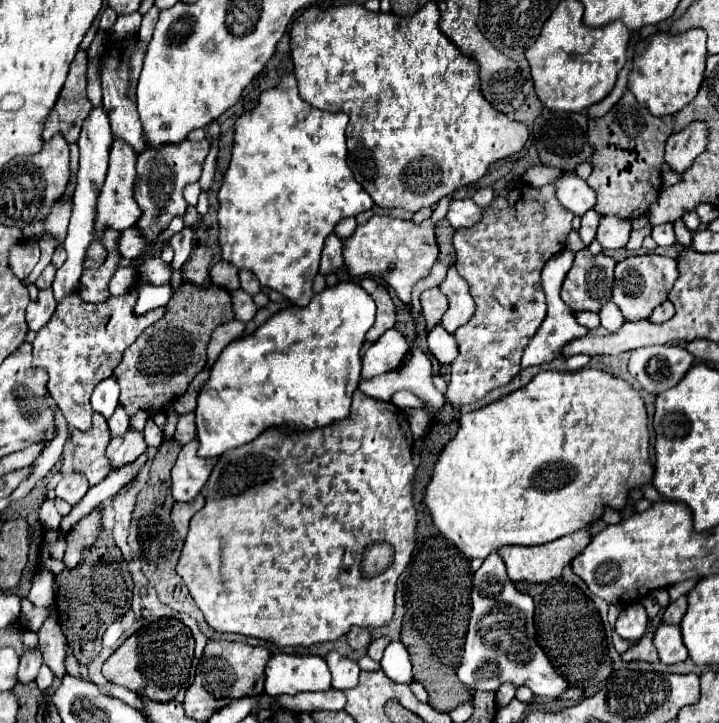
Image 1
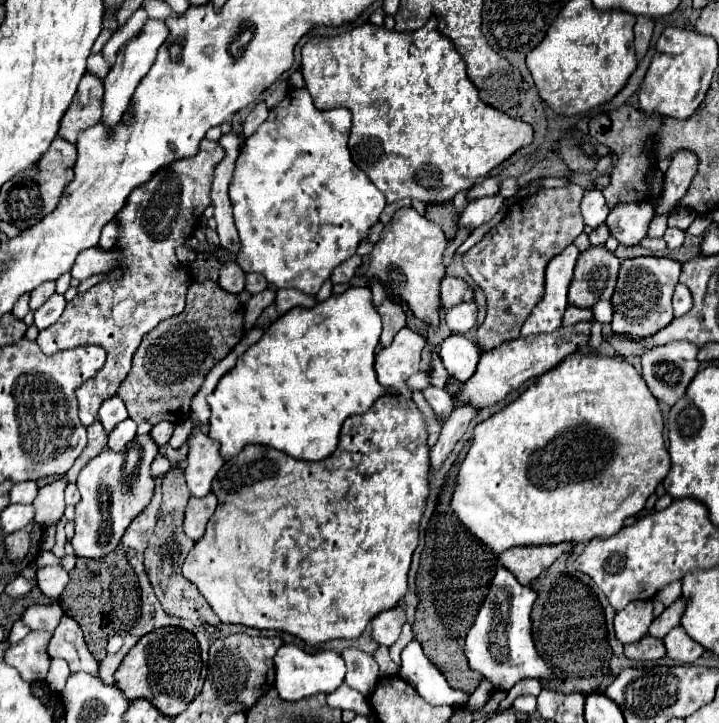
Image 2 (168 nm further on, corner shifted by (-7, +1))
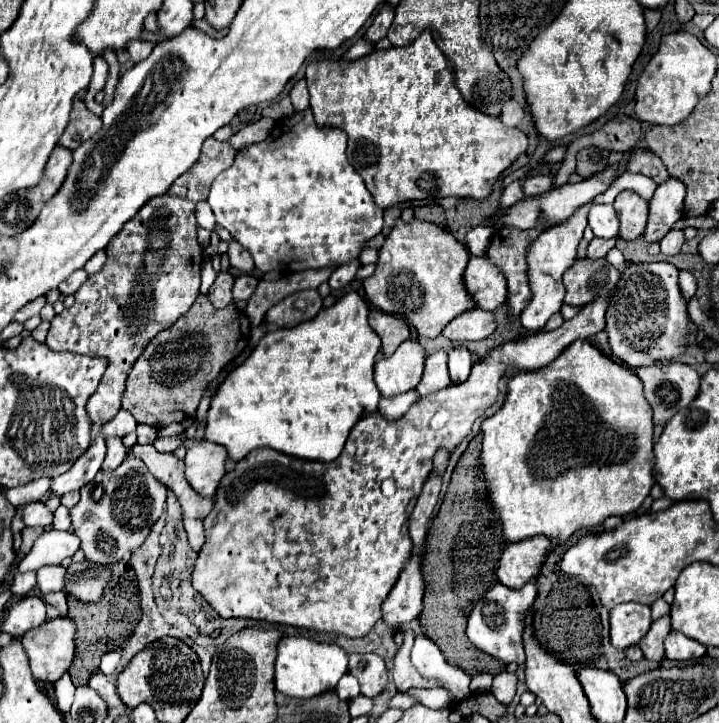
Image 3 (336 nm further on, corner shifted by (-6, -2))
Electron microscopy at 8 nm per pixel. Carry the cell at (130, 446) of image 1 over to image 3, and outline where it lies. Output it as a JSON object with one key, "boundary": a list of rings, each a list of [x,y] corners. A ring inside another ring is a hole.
{"boundary":[[[127,455],[115,471],[99,471],[93,483],[81,487],[81,499],[71,509],[73,533],[81,539],[85,559],[107,565],[129,557],[131,551],[145,541],[149,529],[163,513],[165,497],[167,487],[147,473],[143,461],[135,455]]]}

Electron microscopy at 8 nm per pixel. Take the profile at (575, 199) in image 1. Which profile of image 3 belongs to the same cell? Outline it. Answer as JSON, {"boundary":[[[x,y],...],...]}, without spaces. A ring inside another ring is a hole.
{"boundary":[[[593,205],[589,211],[589,227],[593,229],[595,237],[617,237],[619,219],[613,205]]]}

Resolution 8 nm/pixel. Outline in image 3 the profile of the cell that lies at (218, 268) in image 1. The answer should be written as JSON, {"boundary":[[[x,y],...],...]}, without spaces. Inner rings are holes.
{"boundary":[[[229,271],[217,273],[217,279],[209,289],[209,299],[215,307],[221,309],[233,303],[233,283],[235,283],[235,277]]]}

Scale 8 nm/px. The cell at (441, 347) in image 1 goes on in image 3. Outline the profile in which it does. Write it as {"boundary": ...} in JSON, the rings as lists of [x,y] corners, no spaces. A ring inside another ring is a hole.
{"boundary":[[[455,345],[449,349],[449,375],[453,383],[463,383],[471,373],[473,357],[465,345]]]}

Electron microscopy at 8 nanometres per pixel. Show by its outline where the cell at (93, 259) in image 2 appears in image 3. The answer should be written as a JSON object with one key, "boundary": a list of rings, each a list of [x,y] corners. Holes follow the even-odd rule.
{"boundary":[[[85,269],[73,271],[73,273],[59,285],[59,291],[61,291],[63,295],[71,295],[71,293],[75,293],[85,281],[87,281],[87,271],[85,271]]]}

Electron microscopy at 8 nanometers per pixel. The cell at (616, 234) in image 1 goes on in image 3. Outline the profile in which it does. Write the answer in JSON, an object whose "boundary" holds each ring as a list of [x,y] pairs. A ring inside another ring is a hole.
{"boundary":[[[621,191],[615,197],[615,211],[619,217],[619,237],[625,241],[635,241],[643,235],[647,225],[647,201],[641,199],[635,191]]]}

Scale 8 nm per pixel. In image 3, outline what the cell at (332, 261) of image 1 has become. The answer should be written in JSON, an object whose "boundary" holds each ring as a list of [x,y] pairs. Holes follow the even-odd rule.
{"boundary":[[[355,259],[355,261],[351,261],[351,263],[347,263],[347,265],[339,267],[339,269],[335,269],[333,275],[329,277],[331,289],[341,289],[341,287],[349,285],[355,279],[359,267],[361,267],[361,263],[359,263],[359,259]]]}

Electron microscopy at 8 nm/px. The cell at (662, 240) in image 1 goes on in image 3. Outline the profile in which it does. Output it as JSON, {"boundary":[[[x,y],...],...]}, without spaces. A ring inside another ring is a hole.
{"boundary":[[[671,229],[659,243],[661,243],[661,253],[663,255],[677,255],[681,245],[683,245],[685,237],[683,237],[683,231],[679,229]]]}

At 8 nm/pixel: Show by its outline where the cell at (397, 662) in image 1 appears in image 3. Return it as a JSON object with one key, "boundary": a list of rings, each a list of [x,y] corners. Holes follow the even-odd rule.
{"boundary":[[[425,635],[415,637],[411,663],[421,673],[423,679],[437,681],[441,689],[445,689],[453,697],[453,701],[463,701],[467,695],[471,695],[469,691],[471,677],[461,667],[449,665],[443,659],[441,651],[435,647],[435,643],[431,643],[431,639],[427,639]]]}

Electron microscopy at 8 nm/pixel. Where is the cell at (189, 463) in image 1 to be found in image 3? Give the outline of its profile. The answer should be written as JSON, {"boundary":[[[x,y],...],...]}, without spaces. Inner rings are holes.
{"boundary":[[[171,423],[169,427],[159,429],[163,437],[179,437],[181,445],[187,449],[185,465],[187,465],[187,481],[189,485],[203,497],[213,497],[221,477],[225,475],[227,451],[221,445],[215,445],[207,439],[195,439],[185,435],[185,427],[179,423]]]}

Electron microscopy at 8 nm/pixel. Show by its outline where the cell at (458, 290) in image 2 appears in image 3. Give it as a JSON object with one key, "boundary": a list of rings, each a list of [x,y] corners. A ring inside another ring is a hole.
{"boundary":[[[471,257],[469,265],[463,273],[463,285],[467,293],[473,297],[475,305],[485,311],[493,311],[495,307],[505,303],[507,287],[501,271],[491,265],[485,257]]]}

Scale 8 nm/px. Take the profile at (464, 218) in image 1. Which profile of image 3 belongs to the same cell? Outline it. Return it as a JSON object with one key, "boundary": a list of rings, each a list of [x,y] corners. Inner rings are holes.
{"boundary":[[[513,181],[509,187],[503,189],[501,199],[499,199],[499,207],[511,207],[511,205],[515,205],[519,199],[523,199],[521,181]]]}

